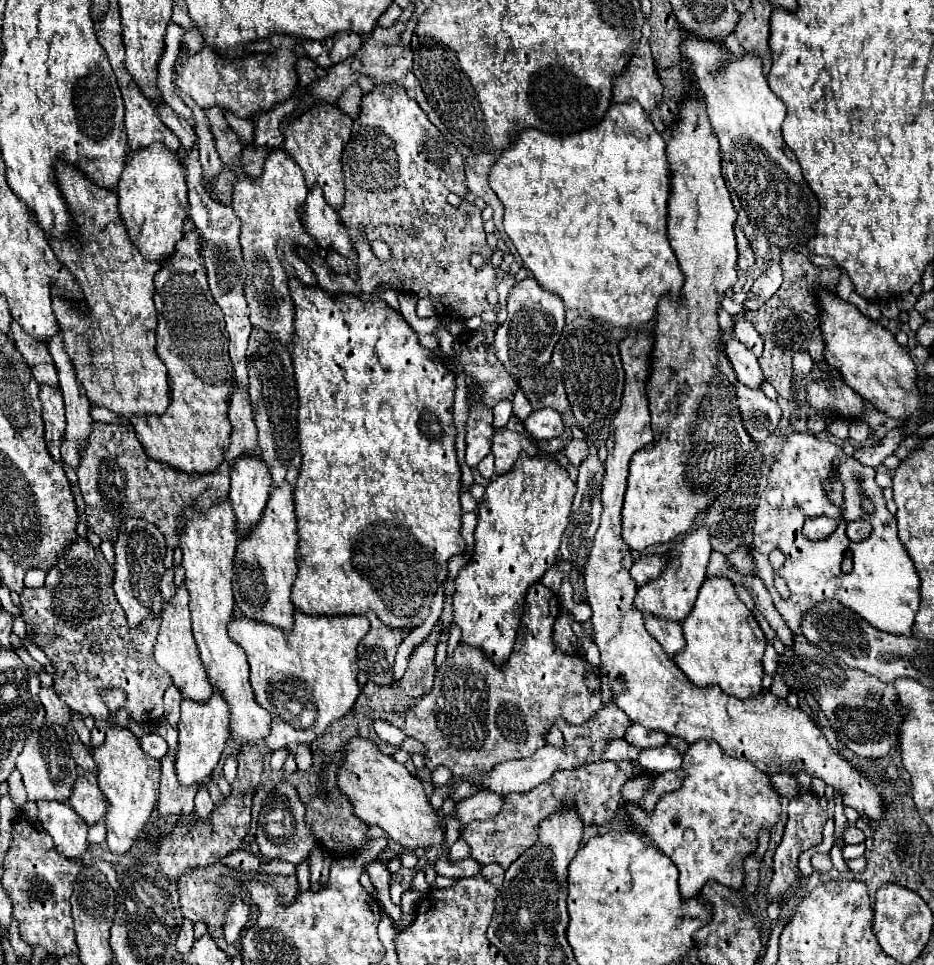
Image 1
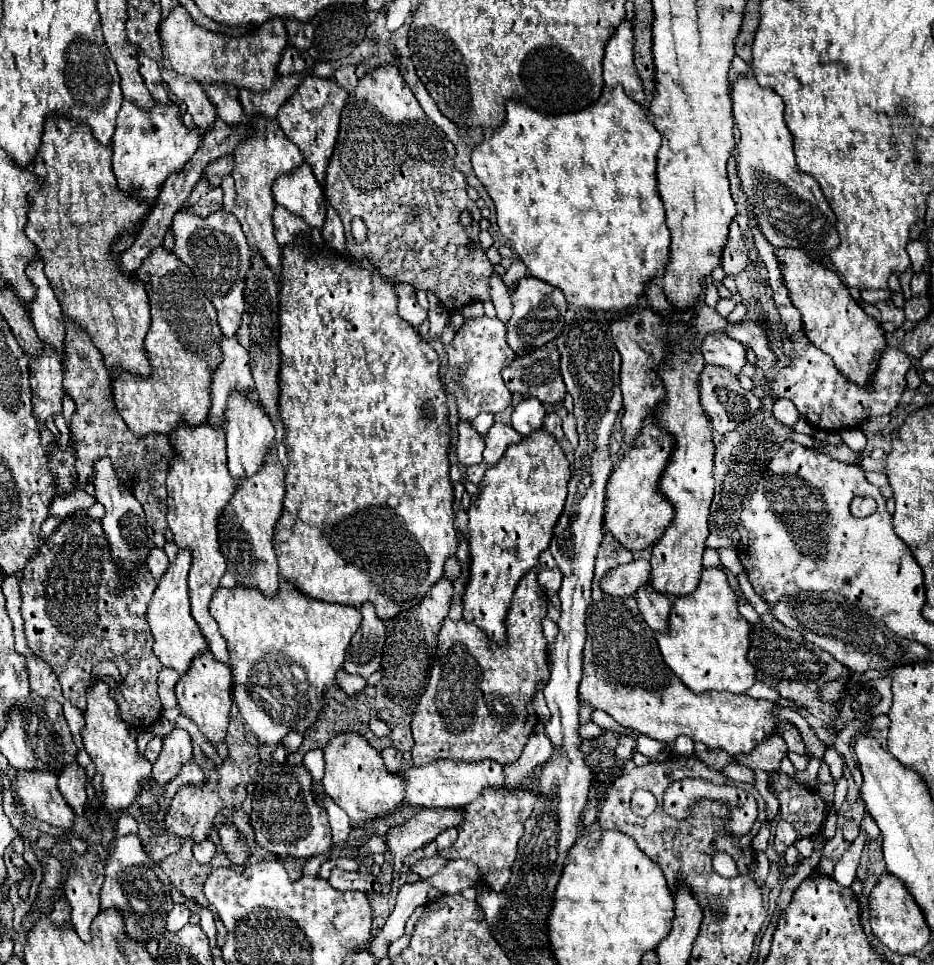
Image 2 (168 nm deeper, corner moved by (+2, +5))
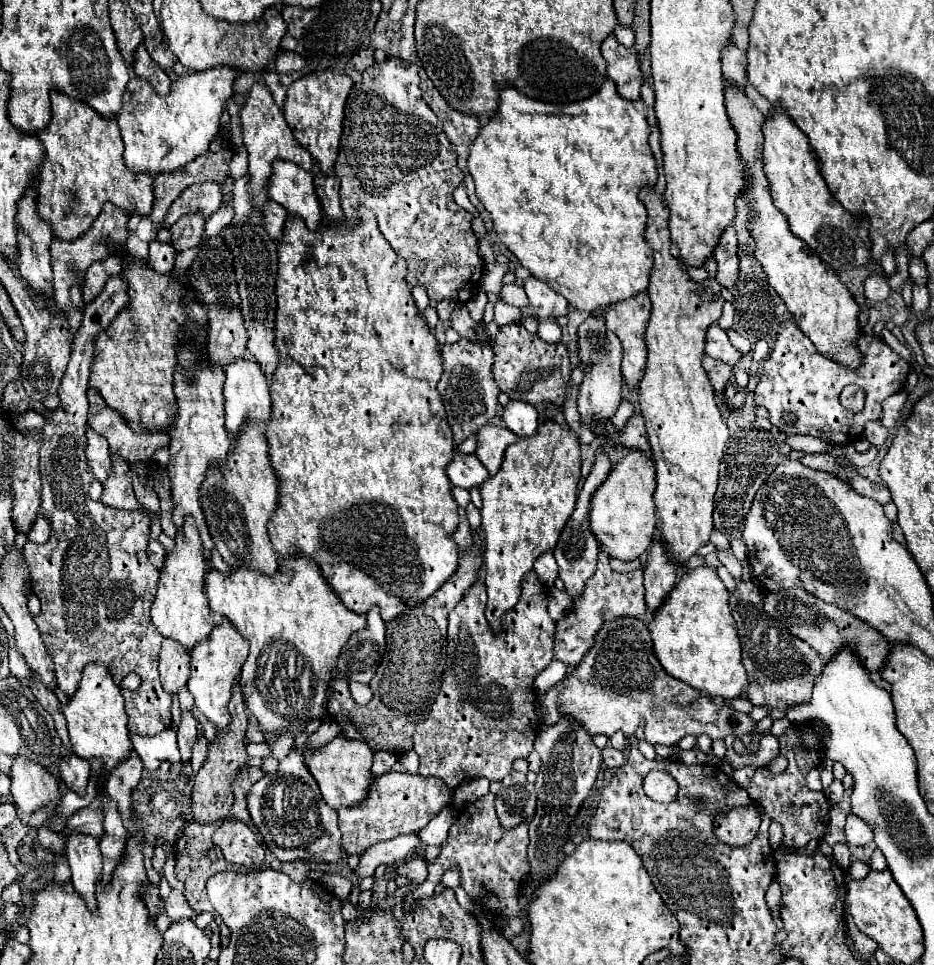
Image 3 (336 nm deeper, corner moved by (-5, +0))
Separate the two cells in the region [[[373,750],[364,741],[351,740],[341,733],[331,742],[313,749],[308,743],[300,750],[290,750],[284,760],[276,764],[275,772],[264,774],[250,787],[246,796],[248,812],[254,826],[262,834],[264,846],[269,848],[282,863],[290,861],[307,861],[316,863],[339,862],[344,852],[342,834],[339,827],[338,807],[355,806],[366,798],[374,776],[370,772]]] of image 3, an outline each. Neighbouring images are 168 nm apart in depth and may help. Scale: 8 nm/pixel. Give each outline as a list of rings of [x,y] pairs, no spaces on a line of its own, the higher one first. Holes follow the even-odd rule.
[[[341,733],[331,742],[313,749],[308,743],[300,750],[306,768],[312,774],[321,790],[324,802],[338,810],[341,806],[355,806],[366,798],[374,776],[370,772],[373,761],[373,750],[364,741],[351,740]]]
[[[290,750],[284,760],[276,764],[275,772],[264,774],[250,787],[246,796],[248,812],[254,826],[262,834],[264,846],[282,863],[307,861],[316,863],[339,862],[344,852],[337,811],[328,806],[304,758]]]

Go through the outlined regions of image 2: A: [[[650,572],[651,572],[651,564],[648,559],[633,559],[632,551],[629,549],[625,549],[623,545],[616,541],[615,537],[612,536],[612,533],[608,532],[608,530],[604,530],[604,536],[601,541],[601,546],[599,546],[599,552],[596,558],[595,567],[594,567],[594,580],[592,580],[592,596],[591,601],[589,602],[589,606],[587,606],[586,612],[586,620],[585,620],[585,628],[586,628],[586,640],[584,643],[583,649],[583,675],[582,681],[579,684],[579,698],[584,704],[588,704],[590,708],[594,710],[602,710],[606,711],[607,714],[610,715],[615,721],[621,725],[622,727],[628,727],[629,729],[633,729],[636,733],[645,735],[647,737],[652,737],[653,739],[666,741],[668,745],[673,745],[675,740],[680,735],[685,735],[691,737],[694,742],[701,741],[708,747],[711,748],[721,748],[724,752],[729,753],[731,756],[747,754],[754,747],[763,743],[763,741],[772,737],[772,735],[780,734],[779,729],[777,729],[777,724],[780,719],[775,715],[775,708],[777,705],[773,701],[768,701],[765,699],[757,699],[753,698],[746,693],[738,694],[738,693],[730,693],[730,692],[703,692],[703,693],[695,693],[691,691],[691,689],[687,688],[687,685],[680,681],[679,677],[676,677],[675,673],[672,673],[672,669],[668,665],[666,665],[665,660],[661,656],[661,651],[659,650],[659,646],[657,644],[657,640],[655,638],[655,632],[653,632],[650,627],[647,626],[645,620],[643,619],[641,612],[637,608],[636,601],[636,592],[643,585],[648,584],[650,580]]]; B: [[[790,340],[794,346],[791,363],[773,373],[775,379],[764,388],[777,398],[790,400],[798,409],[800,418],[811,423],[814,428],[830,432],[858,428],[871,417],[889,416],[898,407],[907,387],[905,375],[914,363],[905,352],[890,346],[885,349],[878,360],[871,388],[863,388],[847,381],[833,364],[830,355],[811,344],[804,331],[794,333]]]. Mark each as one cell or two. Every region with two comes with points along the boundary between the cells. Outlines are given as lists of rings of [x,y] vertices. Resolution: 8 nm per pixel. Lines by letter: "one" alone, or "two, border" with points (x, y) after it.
A: two, border (634, 560), (611, 568), (599, 582), (599, 586), (611, 595), (634, 595)
B: one

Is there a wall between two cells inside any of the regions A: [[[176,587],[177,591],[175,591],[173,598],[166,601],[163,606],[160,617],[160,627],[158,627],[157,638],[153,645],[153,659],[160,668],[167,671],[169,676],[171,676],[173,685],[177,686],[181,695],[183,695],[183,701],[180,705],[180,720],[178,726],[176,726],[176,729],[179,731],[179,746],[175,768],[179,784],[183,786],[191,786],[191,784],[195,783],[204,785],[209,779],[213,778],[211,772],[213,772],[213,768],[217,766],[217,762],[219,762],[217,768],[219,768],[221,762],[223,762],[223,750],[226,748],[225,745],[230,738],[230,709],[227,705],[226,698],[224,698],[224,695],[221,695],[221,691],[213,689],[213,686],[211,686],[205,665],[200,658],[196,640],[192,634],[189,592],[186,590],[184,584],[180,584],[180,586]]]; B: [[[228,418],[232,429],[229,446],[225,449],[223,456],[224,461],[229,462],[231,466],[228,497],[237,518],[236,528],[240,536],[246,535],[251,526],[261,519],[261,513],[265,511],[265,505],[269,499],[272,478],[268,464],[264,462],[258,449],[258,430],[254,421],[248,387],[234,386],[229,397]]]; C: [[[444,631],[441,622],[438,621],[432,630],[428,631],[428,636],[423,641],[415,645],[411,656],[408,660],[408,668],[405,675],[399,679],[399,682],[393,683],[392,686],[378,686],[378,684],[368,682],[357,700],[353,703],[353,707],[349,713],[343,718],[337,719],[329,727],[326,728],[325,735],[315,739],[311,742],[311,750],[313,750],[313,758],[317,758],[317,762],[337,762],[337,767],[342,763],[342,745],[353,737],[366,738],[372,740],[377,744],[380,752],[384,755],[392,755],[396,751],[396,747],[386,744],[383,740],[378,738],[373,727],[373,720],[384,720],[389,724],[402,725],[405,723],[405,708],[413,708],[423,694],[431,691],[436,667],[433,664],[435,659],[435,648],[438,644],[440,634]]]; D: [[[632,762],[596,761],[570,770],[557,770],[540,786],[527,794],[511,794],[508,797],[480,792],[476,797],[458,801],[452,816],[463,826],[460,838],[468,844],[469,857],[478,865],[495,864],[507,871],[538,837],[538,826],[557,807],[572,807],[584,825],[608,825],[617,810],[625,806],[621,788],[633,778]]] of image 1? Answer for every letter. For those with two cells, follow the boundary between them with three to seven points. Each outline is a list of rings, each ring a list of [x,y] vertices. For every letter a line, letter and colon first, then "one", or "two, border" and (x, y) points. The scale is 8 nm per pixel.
A: two, border (214, 689), (205, 700), (183, 699)
B: two, border (257, 448), (254, 454), (239, 455), (229, 462)
C: one
D: two, border (504, 797), (501, 801), (500, 809), (494, 816), (472, 821), (463, 826)

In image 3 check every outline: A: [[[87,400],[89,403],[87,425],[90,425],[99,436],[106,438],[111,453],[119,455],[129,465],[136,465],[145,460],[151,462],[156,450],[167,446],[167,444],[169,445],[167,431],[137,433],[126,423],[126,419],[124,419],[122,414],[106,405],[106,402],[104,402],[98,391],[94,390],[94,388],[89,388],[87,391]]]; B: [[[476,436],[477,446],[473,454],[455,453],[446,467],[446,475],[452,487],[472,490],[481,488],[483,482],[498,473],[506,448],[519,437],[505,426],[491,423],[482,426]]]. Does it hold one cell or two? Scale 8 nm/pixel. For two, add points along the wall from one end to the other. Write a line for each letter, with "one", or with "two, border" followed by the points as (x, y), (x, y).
A: one
B: two, border (473, 452), (482, 464), (491, 476)

